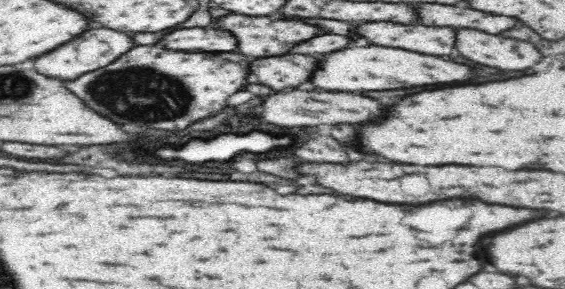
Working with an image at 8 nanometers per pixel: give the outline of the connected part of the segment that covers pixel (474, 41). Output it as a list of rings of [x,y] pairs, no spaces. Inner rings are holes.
[[[458,28],[454,46],[460,56],[486,66],[496,66],[502,70],[524,70],[540,60],[540,52],[522,40],[506,40],[500,36],[482,34],[476,30]]]

